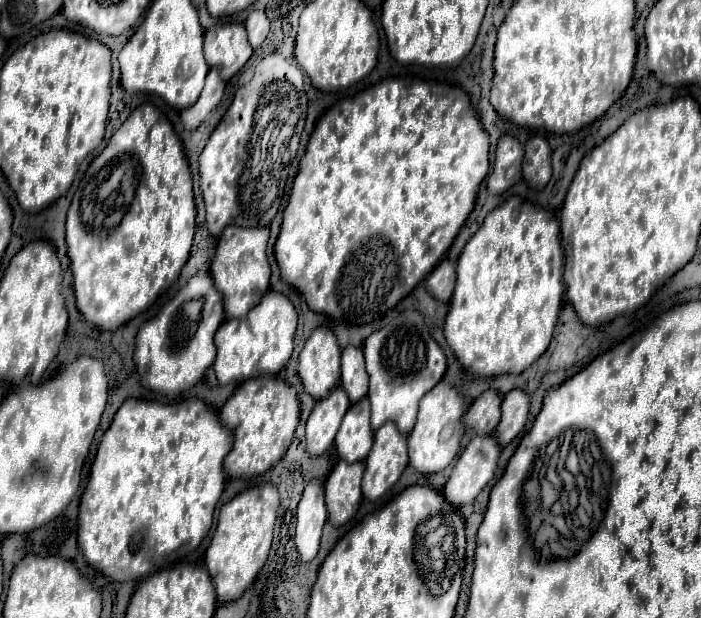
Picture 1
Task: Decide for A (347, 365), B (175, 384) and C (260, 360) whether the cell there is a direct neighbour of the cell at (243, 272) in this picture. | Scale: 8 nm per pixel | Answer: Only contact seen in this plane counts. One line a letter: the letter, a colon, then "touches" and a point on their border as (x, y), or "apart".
A: apart
B: touches (220, 293)
C: touches (249, 310)

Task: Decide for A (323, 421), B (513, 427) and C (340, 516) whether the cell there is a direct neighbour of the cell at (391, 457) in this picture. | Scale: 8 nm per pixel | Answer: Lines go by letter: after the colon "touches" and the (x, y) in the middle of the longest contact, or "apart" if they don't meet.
A: apart
B: apart
C: touches (362, 479)

